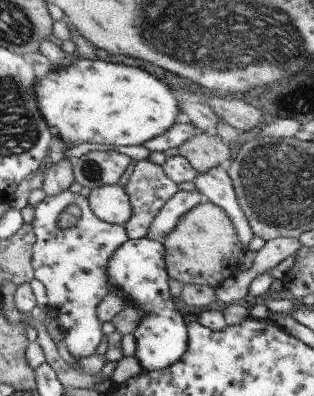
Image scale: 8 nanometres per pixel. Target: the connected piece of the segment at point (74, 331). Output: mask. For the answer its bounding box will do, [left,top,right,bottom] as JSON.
[33,191,130,359]

